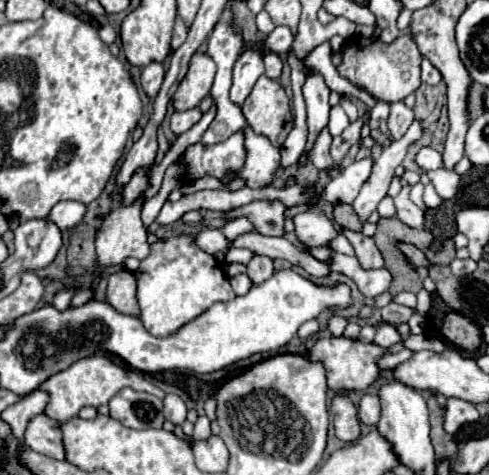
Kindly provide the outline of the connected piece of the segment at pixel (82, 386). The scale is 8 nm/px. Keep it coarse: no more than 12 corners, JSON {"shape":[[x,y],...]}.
{"shape":[[82,358],[44,382],[44,410],[68,422],[126,386],[164,398],[144,372]]}

